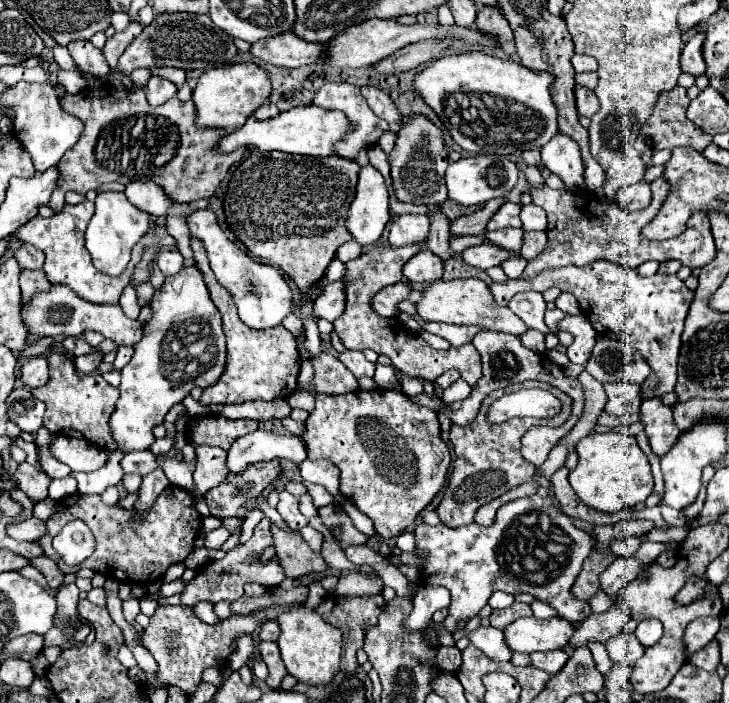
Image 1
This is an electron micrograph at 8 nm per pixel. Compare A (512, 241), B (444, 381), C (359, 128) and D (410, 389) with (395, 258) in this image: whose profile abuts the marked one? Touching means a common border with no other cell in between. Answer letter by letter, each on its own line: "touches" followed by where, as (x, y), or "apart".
A: apart
B: touches (448, 370)
C: apart
D: touches (412, 377)

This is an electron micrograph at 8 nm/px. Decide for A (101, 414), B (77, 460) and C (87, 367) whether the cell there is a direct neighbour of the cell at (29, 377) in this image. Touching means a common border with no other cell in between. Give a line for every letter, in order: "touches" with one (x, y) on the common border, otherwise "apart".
A: touches (48, 374)
B: apart
C: apart

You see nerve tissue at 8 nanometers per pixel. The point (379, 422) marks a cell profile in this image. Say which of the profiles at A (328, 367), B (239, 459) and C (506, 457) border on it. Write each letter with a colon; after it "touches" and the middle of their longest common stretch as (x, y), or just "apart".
A: touches (336, 394)
B: touches (305, 446)
C: touches (448, 474)

